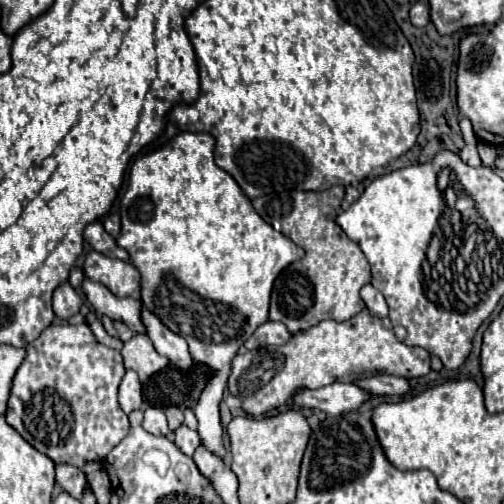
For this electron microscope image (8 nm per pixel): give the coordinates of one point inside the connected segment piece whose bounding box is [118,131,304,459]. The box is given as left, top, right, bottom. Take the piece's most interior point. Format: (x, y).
(186, 224)

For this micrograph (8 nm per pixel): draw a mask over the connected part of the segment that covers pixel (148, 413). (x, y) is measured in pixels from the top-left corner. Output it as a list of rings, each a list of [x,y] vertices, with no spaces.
[[[148,407],[144,411],[142,427],[146,431],[150,431],[152,435],[170,435],[170,429],[168,429],[168,423],[166,423],[166,415],[164,415],[164,411],[160,407]]]

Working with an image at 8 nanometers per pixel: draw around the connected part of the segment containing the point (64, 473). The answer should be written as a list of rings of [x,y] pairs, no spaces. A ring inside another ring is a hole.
[[[56,465],[56,483],[76,499],[82,499],[82,491],[88,487],[84,473],[72,465]]]

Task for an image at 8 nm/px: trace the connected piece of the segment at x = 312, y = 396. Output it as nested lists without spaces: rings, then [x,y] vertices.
[[[332,383],[320,389],[298,389],[292,395],[292,403],[306,409],[320,409],[328,415],[340,415],[358,409],[370,395],[358,389],[354,383]]]

